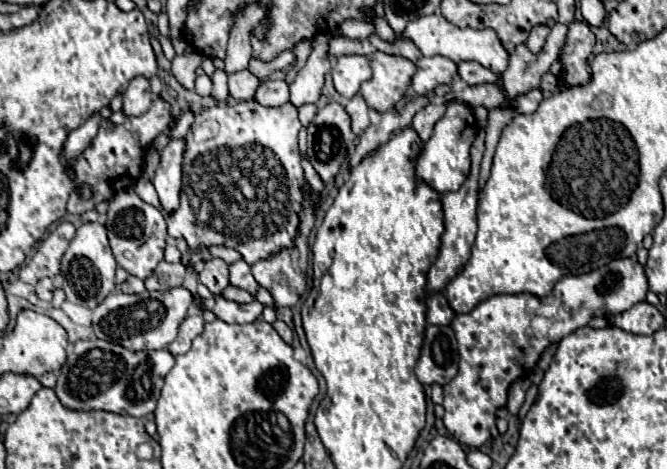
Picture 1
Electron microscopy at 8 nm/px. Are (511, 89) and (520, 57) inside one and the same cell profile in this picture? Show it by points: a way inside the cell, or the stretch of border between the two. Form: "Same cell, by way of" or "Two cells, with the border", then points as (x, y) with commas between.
Same cell, by way of (513, 73)

